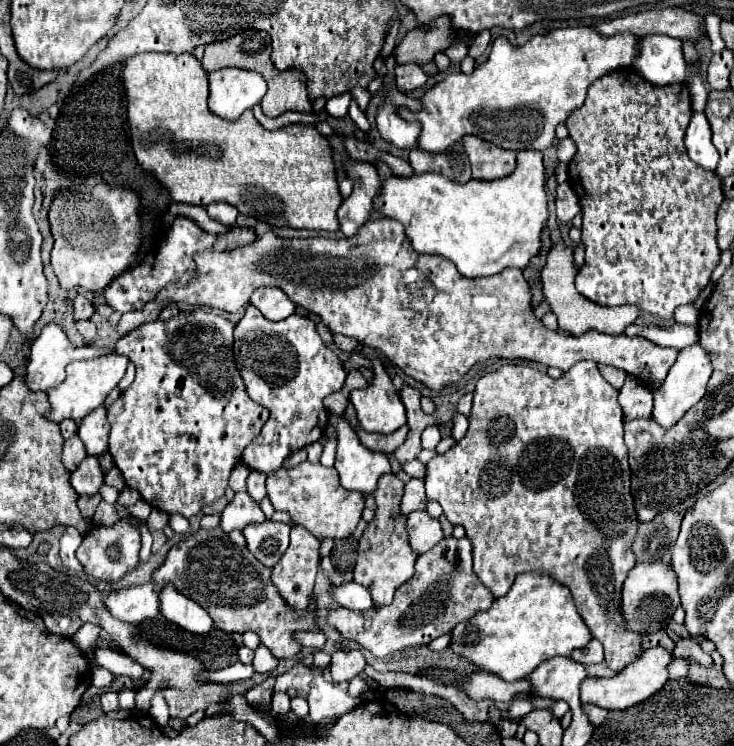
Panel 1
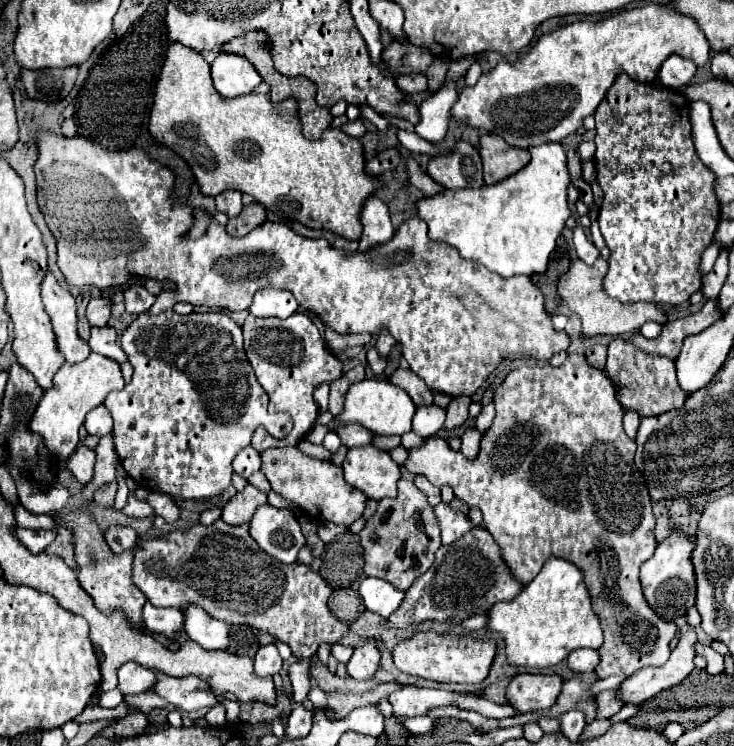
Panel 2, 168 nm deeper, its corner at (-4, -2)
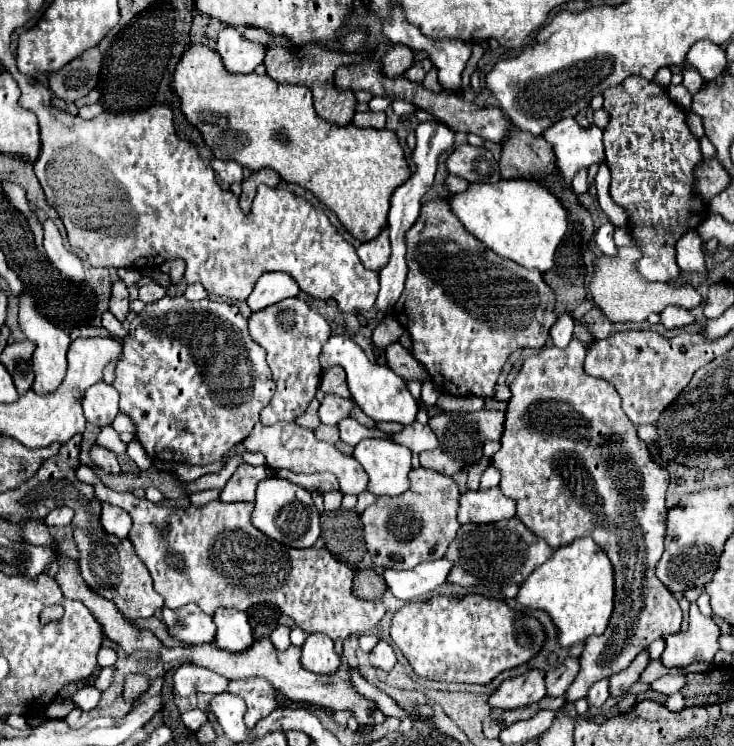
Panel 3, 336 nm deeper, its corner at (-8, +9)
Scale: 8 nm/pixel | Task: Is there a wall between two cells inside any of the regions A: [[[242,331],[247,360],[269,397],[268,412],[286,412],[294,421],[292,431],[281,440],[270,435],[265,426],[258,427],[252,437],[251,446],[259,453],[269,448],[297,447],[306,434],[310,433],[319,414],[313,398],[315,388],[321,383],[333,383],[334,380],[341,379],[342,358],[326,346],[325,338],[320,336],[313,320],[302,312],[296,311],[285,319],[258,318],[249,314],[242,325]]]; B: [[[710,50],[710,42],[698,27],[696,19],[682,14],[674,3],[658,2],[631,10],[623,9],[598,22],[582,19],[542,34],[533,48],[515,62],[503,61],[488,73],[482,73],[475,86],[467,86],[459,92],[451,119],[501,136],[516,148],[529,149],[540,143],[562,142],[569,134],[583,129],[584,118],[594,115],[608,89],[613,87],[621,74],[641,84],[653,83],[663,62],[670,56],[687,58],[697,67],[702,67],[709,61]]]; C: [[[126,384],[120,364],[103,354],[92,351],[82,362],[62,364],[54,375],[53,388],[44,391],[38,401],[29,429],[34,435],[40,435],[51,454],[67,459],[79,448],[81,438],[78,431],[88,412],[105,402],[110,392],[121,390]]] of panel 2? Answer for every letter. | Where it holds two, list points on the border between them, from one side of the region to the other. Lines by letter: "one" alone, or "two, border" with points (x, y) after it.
A: one
B: one
C: one

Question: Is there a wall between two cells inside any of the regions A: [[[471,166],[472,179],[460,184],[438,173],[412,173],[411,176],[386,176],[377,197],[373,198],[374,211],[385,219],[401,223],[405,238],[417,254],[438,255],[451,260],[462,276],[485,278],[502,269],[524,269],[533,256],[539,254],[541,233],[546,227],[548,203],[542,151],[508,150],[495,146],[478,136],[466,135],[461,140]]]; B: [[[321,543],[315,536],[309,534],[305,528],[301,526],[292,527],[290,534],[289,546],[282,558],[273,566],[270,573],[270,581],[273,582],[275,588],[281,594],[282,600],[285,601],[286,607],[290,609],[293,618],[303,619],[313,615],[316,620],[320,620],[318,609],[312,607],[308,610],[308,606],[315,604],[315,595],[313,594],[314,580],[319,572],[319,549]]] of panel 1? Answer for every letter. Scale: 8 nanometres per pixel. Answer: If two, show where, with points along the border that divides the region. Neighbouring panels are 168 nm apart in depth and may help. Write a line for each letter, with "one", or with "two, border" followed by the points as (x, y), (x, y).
A: two, border (517, 153), (515, 167), (508, 175), (499, 179), (472, 179)
B: one

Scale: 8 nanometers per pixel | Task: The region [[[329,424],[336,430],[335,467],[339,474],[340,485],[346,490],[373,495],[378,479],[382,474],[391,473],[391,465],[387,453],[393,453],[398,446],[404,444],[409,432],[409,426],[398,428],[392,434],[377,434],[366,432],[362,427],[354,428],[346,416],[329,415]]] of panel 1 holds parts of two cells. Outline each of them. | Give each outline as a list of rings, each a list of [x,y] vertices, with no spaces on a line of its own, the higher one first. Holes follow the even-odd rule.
[[[329,415],[329,424],[336,430],[336,456],[335,467],[339,474],[340,485],[346,490],[361,492],[361,494],[373,495],[376,491],[378,479],[382,474],[391,473],[391,465],[387,454],[374,452],[362,445],[357,434],[357,428],[354,428],[346,419],[346,416]]]
[[[409,426],[398,428],[392,434],[377,434],[366,432],[362,427],[357,428],[357,434],[362,445],[374,452],[382,452],[384,454],[393,453],[398,446],[404,444],[409,432]]]

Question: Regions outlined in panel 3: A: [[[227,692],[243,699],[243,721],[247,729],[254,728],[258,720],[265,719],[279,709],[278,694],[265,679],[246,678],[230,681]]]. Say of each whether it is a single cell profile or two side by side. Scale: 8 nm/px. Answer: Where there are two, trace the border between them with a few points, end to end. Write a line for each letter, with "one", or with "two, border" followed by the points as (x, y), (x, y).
A: one

